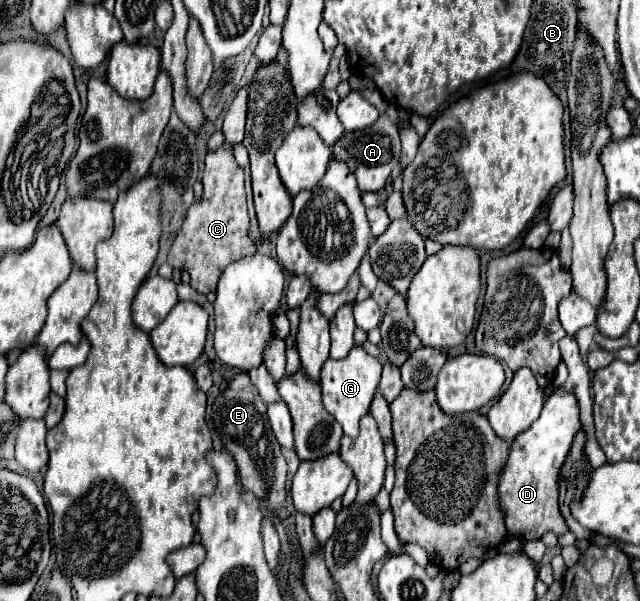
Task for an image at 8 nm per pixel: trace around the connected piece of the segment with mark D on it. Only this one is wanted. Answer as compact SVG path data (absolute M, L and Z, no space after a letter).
M559 389L545 401L539 419L527 431L523 431L519 439L513 439L507 461L499 475L499 505L505 511L505 523L513 537L519 537L523 541L535 541L535 539L541 539L545 531L555 531L563 535L569 529L565 525L565 519L561 519L561 513L559 513L559 503L557 503L559 485L557 483L559 483L561 463L565 461L571 449L571 441L579 429L581 429L581 419L579 419L579 403L575 395L571 391Z

